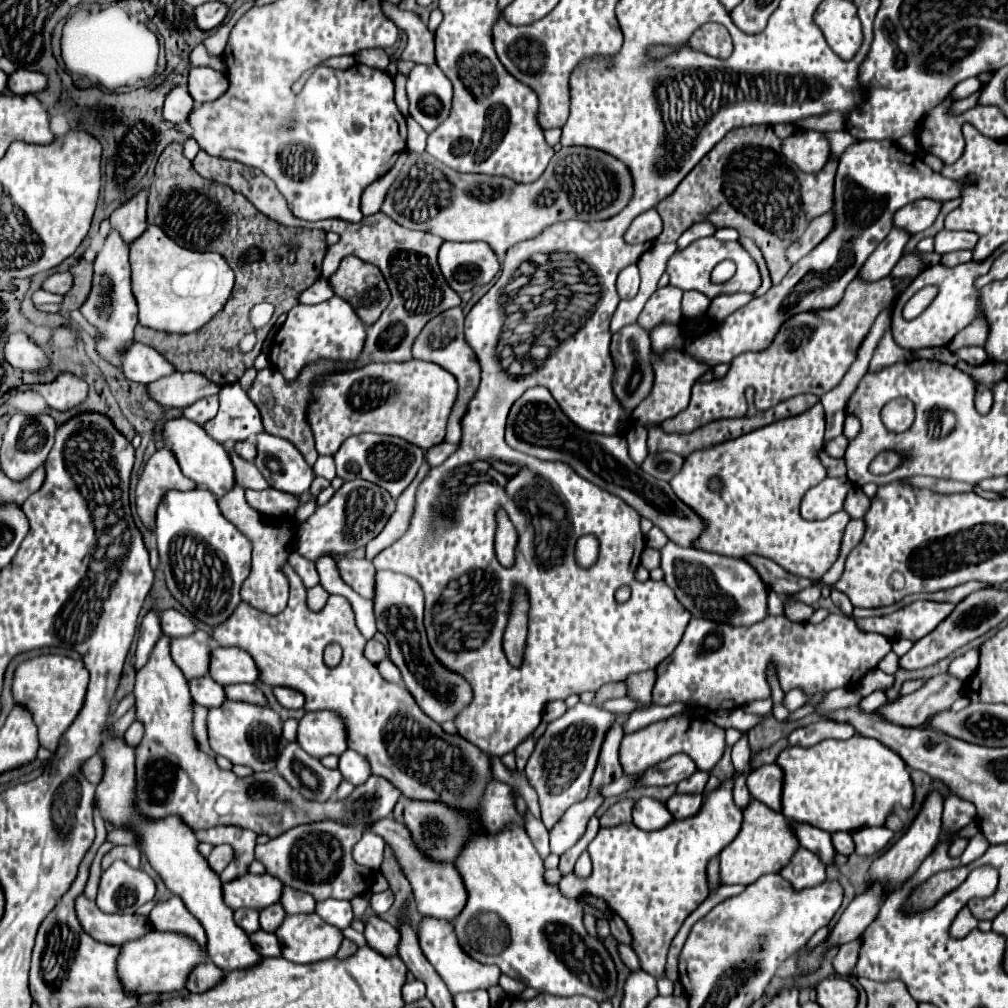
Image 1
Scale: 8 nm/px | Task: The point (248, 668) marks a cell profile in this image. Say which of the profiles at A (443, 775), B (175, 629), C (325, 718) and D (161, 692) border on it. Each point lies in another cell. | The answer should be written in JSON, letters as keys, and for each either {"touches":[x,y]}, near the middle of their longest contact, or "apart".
{"A":{"touches":[243,650]},"B":"apart","C":"apart","D":"apart"}

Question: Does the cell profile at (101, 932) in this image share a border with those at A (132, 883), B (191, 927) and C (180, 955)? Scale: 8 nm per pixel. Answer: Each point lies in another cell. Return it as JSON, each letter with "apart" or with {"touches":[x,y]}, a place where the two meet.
{"A":{"touches":[111,913]},"B":{"touches":[150,922]},"C":{"touches":[136,938]}}

